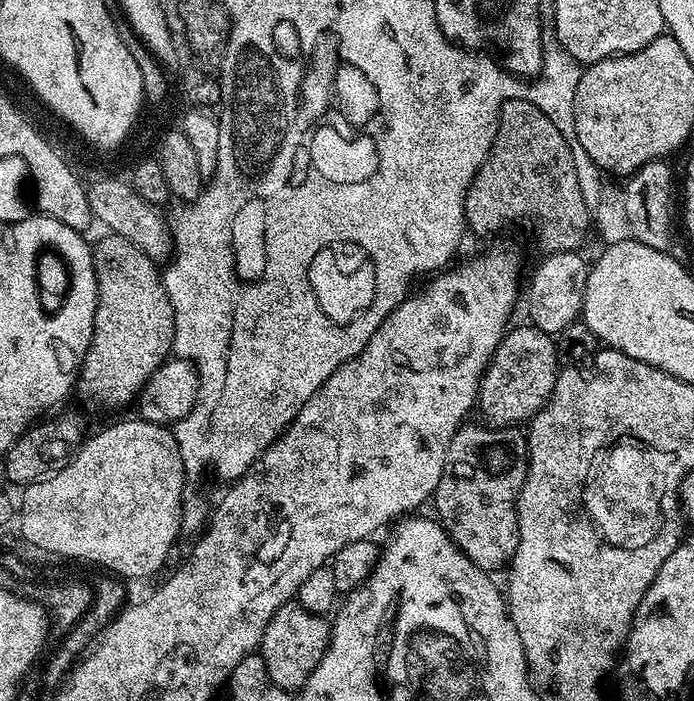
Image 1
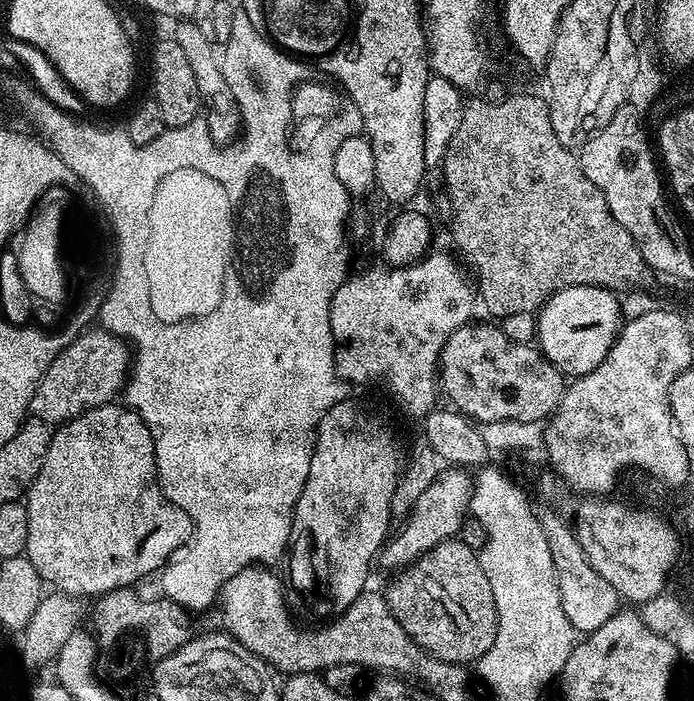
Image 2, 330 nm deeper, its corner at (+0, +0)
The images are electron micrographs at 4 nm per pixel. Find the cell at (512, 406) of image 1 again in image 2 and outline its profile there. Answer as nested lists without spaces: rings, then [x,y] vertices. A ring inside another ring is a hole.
[[[445,467],[443,472],[430,482],[430,486],[422,490],[418,502],[414,502],[412,511],[407,513],[400,533],[385,543],[378,556],[379,563],[384,563],[388,568],[396,568],[392,570],[403,570],[429,552],[438,542],[455,537],[464,516],[466,520],[469,515],[471,503],[472,476],[463,467]]]

